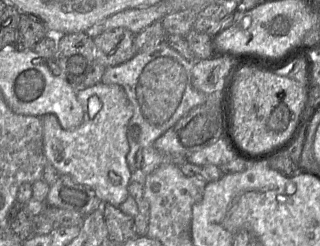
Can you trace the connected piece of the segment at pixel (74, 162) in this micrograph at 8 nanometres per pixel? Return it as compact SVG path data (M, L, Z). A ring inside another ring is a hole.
M97 83L76 92L82 105L83 122L74 130L61 127L54 114L41 116L43 153L47 162L61 174L69 175L79 184L90 187L103 203L119 206L128 197L129 183L135 178L127 163L129 144L127 126L133 108L125 90L118 84Z

